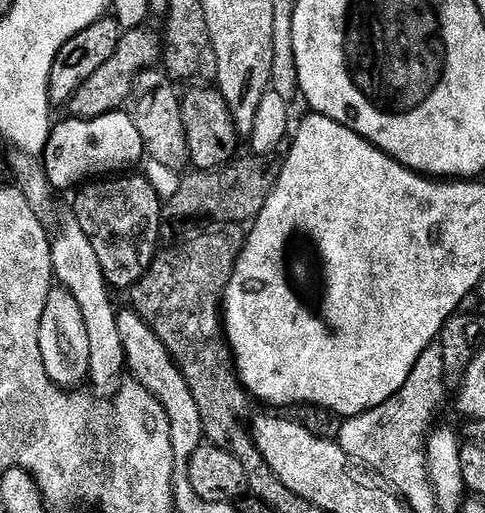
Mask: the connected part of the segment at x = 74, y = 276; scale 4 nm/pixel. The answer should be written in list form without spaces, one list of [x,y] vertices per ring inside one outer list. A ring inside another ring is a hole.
[[[72,216],[66,218],[66,222],[61,226],[61,231],[58,234],[54,233],[51,238],[53,244],[51,248],[53,276],[59,283],[60,289],[69,291],[69,294],[75,300],[75,304],[79,304],[79,312],[83,312],[83,320],[87,324],[87,340],[91,340],[91,360],[89,361],[91,382],[94,382],[101,390],[111,389],[110,391],[112,391],[118,385],[117,377],[120,376],[121,370],[123,374],[126,369],[125,353],[117,328],[118,313],[115,309],[113,310],[113,302],[109,299],[111,290],[105,280],[105,269],[99,264],[99,256],[95,256],[95,248],[91,248],[91,240],[87,240],[87,236],[83,232],[83,228],[79,228],[76,218]]]

